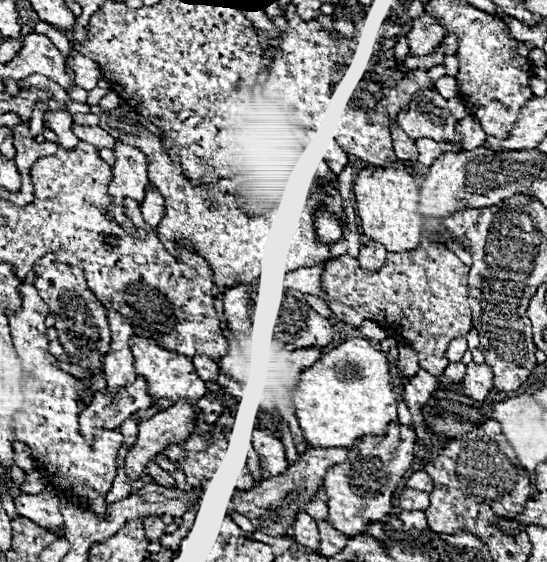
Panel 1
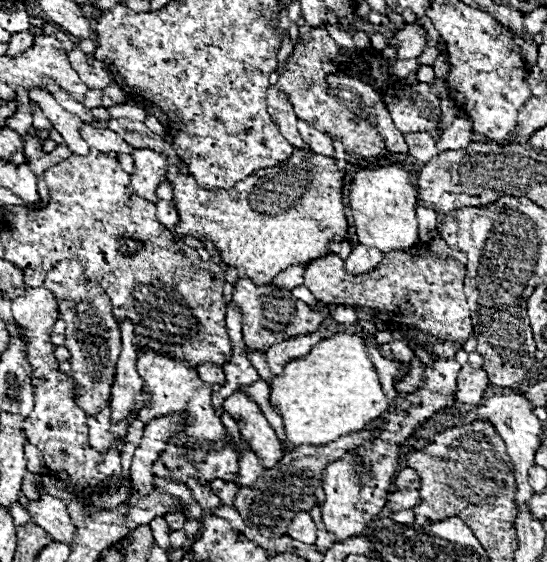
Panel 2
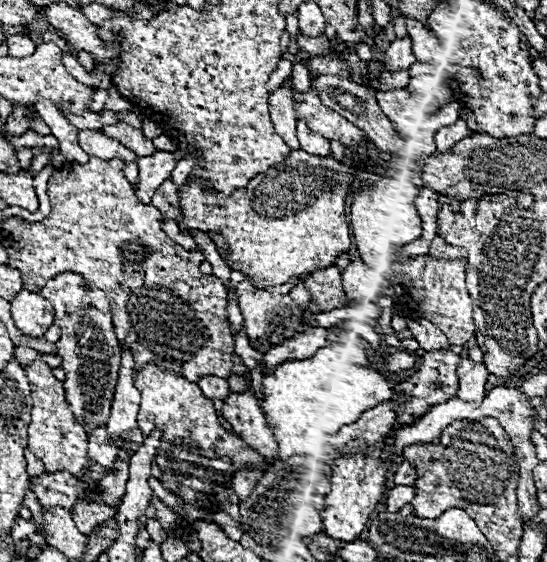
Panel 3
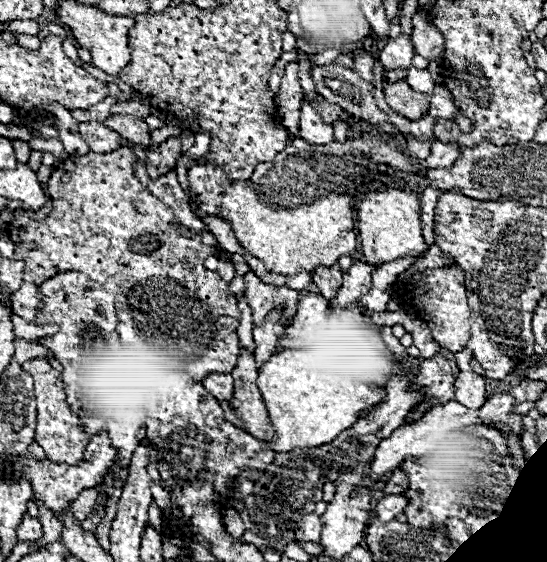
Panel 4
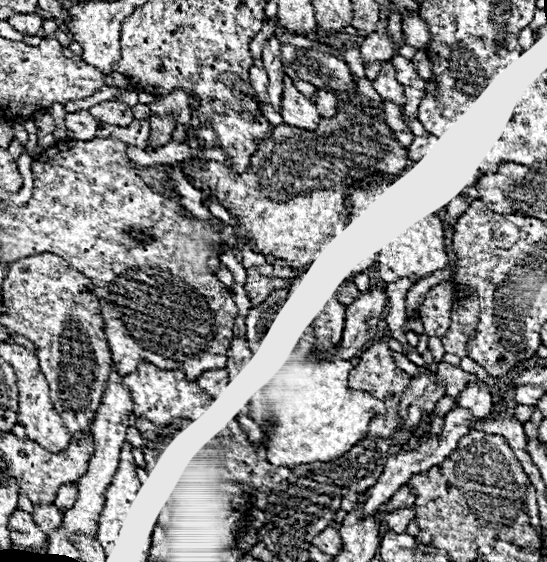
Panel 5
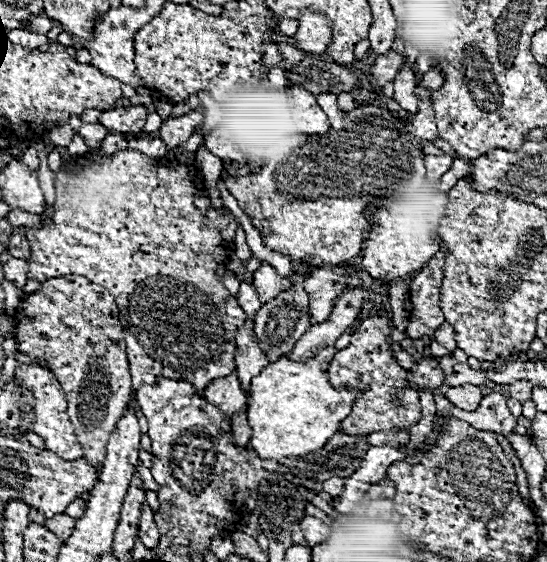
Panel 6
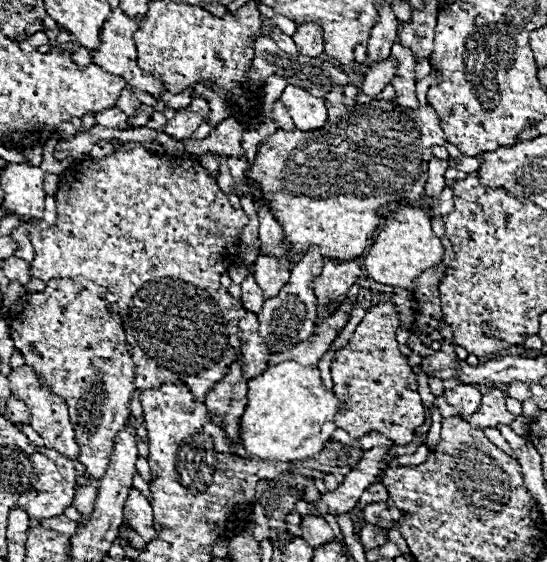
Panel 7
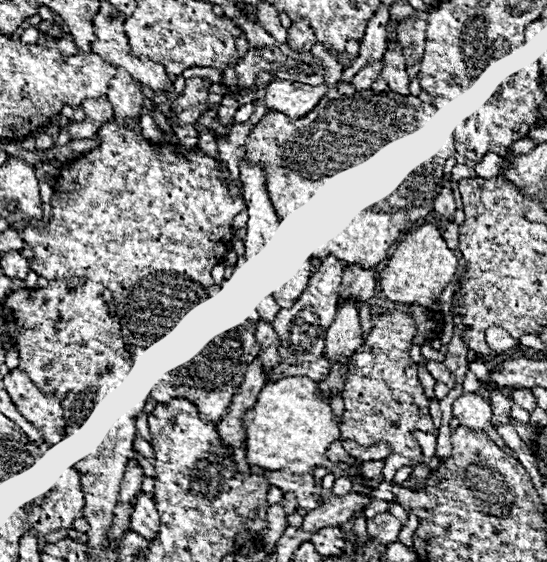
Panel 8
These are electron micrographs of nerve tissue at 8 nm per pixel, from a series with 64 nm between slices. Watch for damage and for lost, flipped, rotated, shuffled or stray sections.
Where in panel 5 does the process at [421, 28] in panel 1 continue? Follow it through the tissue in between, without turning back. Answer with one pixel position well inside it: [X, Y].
[380, 46]

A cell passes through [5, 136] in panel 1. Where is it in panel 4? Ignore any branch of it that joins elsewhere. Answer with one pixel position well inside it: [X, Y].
[0, 154]

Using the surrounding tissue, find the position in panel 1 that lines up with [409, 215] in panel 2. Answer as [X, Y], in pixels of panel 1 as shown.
[415, 217]

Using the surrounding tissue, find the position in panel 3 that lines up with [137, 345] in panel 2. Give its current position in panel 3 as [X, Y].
[135, 352]

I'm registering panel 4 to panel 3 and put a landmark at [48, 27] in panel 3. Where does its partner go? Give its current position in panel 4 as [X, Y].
[50, 20]

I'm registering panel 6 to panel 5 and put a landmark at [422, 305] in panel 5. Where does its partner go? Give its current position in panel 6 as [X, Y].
[409, 294]

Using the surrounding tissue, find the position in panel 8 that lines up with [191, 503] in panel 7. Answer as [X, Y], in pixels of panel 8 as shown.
[201, 515]

